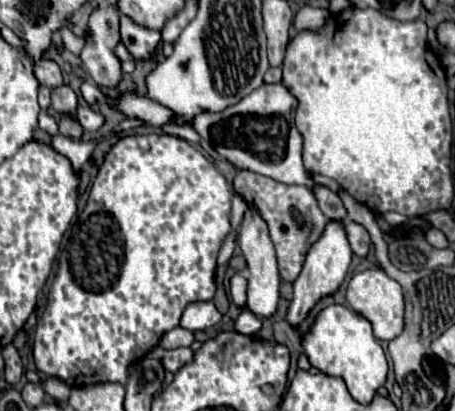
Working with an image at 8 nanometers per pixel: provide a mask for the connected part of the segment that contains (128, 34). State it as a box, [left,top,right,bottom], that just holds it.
[119,16,161,60]

